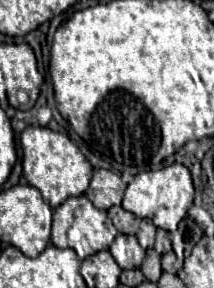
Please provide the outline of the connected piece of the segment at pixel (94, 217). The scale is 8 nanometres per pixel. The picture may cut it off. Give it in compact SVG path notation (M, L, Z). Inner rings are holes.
M73 196L67 198L59 208L55 208L53 212L53 230L51 230L51 242L57 248L73 248L77 252L77 256L81 260L85 260L87 256L93 256L99 250L107 250L111 246L111 242L115 240L119 232L115 230L113 222L109 220L105 210L95 208L87 196Z

